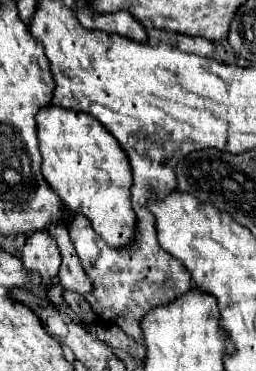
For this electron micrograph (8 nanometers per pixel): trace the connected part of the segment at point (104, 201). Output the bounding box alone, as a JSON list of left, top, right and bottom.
[37,105,135,247]

